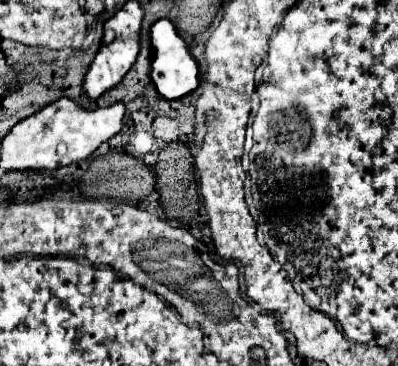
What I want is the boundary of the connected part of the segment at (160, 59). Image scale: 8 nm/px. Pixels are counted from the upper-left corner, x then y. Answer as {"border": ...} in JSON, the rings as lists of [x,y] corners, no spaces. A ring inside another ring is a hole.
{"border":[[[158,19],[152,25],[152,29],[150,29],[150,45],[152,45],[152,51],[154,51],[152,65],[150,65],[152,67],[150,69],[150,79],[152,79],[154,87],[156,87],[156,91],[160,93],[160,97],[164,97],[164,99],[180,99],[180,97],[188,95],[190,91],[194,91],[198,87],[198,63],[190,55],[186,43],[176,33],[170,19]]]}

